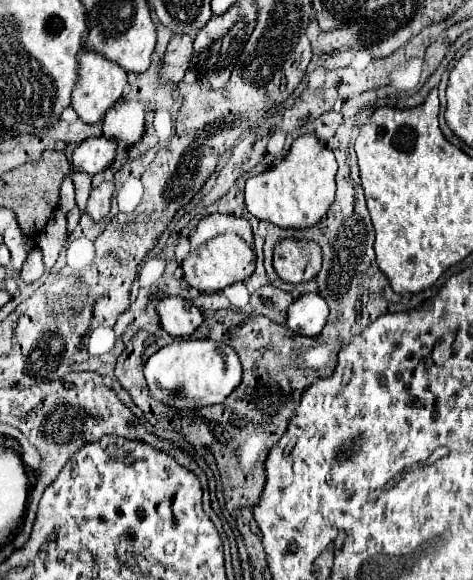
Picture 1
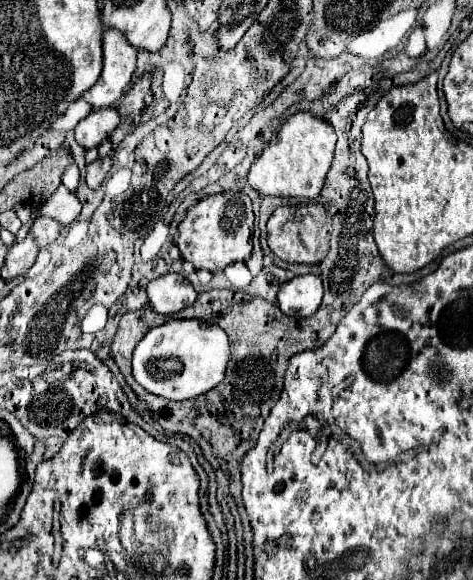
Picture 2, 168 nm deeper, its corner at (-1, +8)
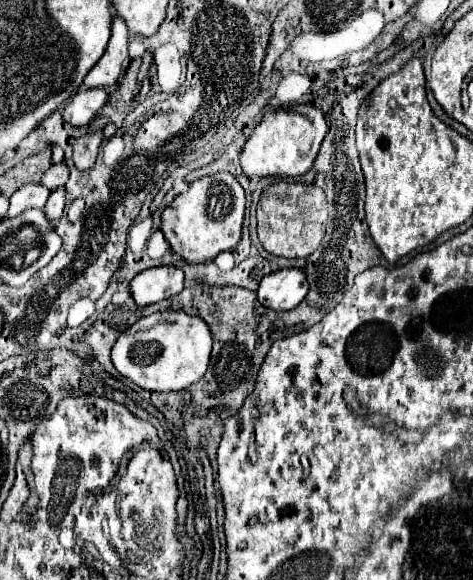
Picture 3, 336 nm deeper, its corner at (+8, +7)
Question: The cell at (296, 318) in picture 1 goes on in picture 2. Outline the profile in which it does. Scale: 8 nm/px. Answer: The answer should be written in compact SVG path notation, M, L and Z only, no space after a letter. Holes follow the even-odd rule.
M307 274L307 276L297 276L285 282L285 286L281 286L277 296L277 306L285 316L307 318L319 310L321 300L323 300L321 278Z

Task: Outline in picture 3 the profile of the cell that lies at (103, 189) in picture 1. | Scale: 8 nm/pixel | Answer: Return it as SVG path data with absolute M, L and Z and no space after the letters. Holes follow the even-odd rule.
M102 131L86 133L80 139L76 139L76 143L74 143L74 163L80 171L88 171L94 165L102 139L104 139Z

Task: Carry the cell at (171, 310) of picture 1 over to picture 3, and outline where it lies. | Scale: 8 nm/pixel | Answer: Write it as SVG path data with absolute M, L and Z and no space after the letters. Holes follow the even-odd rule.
M174 265L166 267L152 267L146 271L140 271L130 281L130 293L132 299L144 307L158 303L160 299L168 299L184 289L184 273L182 269Z

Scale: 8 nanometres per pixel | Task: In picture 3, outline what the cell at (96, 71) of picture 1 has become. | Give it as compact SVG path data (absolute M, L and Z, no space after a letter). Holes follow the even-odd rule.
M114 17L112 21L112 37L104 51L104 55L98 59L98 63L88 71L84 77L86 87L110 87L118 83L122 75L122 65L128 59L128 29L124 19Z

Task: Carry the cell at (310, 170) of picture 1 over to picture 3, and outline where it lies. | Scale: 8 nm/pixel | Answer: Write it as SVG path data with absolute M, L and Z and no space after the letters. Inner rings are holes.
M312 103L294 105L290 109L270 109L264 113L260 125L250 133L242 153L240 153L240 165L242 171L250 179L258 177L270 177L270 175L292 175L298 177L306 173L322 145L322 139L326 135L326 121L322 115L322 109L318 109Z

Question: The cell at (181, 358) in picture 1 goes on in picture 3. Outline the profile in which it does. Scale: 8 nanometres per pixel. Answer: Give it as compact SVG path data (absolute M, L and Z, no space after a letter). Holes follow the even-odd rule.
M162 311L162 313L140 317L134 325L130 325L124 333L120 333L120 337L112 347L112 363L124 377L132 379L142 389L180 391L204 377L206 367L210 363L210 351L212 351L212 335L204 319L186 315L184 311Z

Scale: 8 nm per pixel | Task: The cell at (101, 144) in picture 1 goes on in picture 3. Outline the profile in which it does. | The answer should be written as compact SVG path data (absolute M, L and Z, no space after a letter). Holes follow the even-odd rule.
M102 87L92 89L80 89L62 109L64 121L68 121L74 127L86 127L98 111L104 107L108 99L108 93Z

